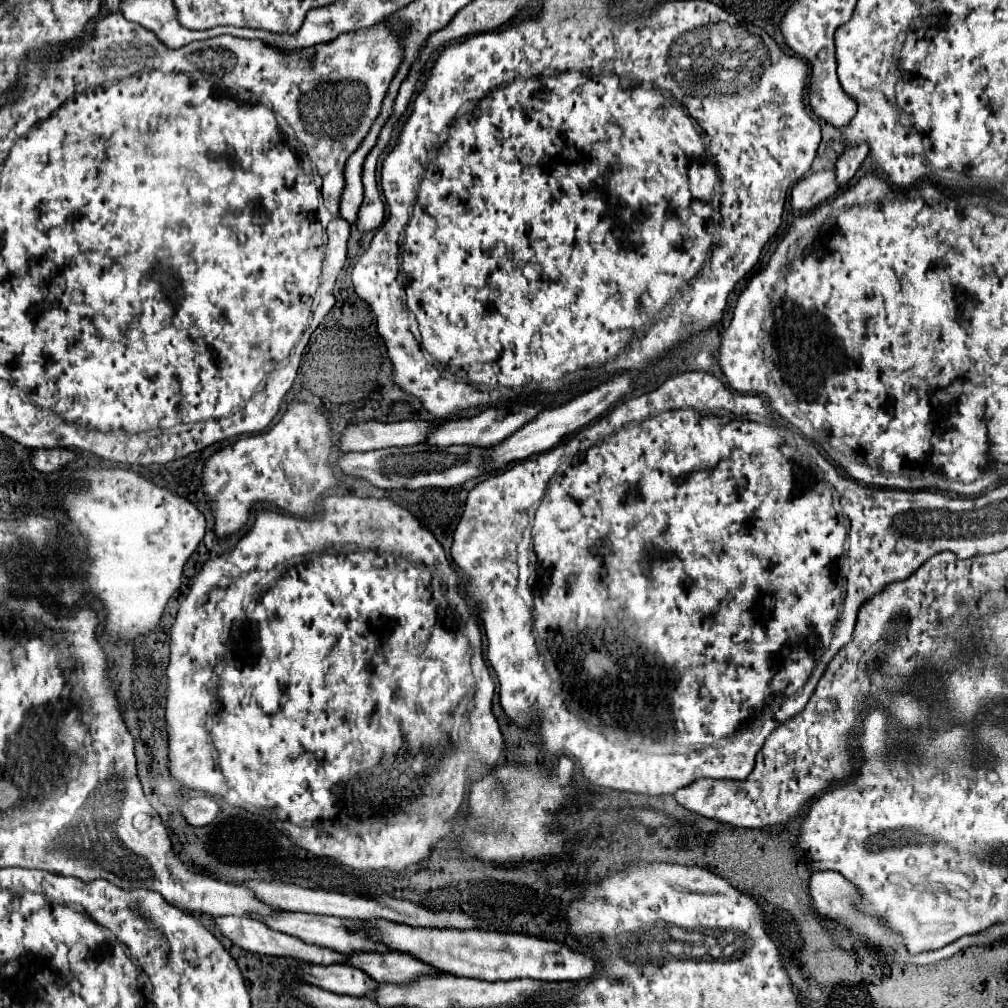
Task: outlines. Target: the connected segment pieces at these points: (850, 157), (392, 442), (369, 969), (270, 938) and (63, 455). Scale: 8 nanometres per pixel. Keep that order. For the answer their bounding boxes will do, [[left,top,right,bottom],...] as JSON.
[[836,143,868,187],[340,421,436,451],[348,953,438,983],[214,917,346,965],[30,449,74,473]]

